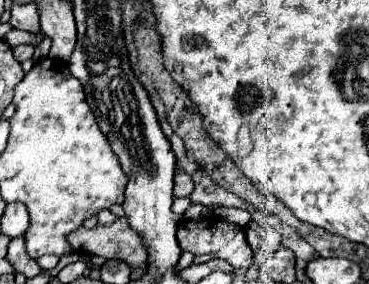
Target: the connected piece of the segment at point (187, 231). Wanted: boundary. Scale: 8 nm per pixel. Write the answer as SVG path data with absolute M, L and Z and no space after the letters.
M216 217L182 221L176 237L182 251L190 251L194 255L210 253L228 261L232 267L252 267L252 251L246 243L244 227L240 225Z

